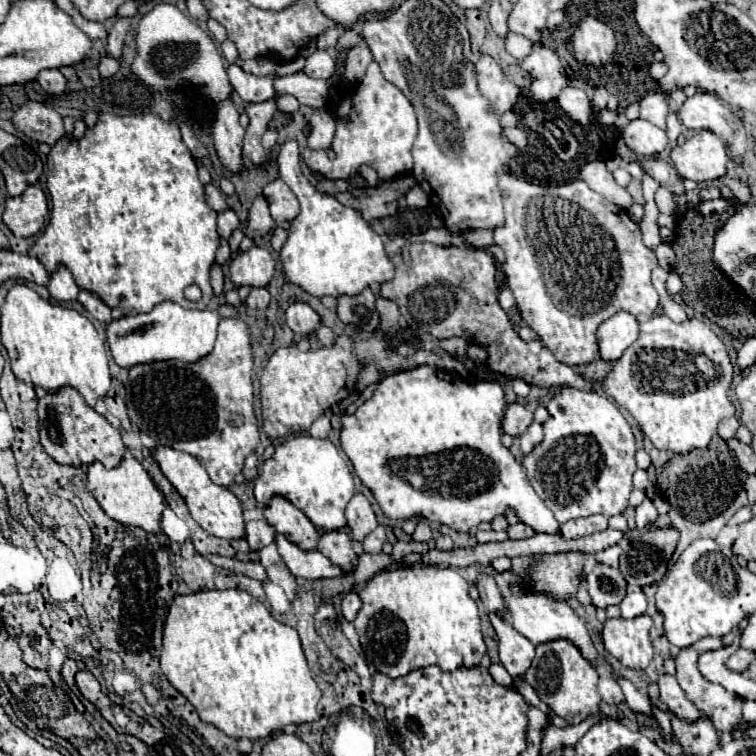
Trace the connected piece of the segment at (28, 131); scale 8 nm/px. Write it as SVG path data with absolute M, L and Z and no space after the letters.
M25 102L15 114L13 124L27 138L53 146L63 134L63 118L41 102Z

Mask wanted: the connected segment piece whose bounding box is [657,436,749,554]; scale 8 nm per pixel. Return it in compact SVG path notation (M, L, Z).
M715 436L711 444L703 450L693 450L689 454L673 456L657 476L661 494L669 500L669 504L679 510L679 514L669 514L673 526L681 532L677 554L681 554L693 540L697 538L717 538L721 528L729 522L729 518L747 502L747 494L743 490L743 472L731 456L725 440Z

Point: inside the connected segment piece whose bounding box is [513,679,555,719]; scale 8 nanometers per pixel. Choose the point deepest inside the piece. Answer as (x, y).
(529, 694)

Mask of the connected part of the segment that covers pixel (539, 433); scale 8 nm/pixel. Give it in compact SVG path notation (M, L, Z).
M533 422L533 424L527 428L527 432L519 436L521 452L523 452L523 454L529 454L541 440L543 440L543 428L541 428L541 424Z

